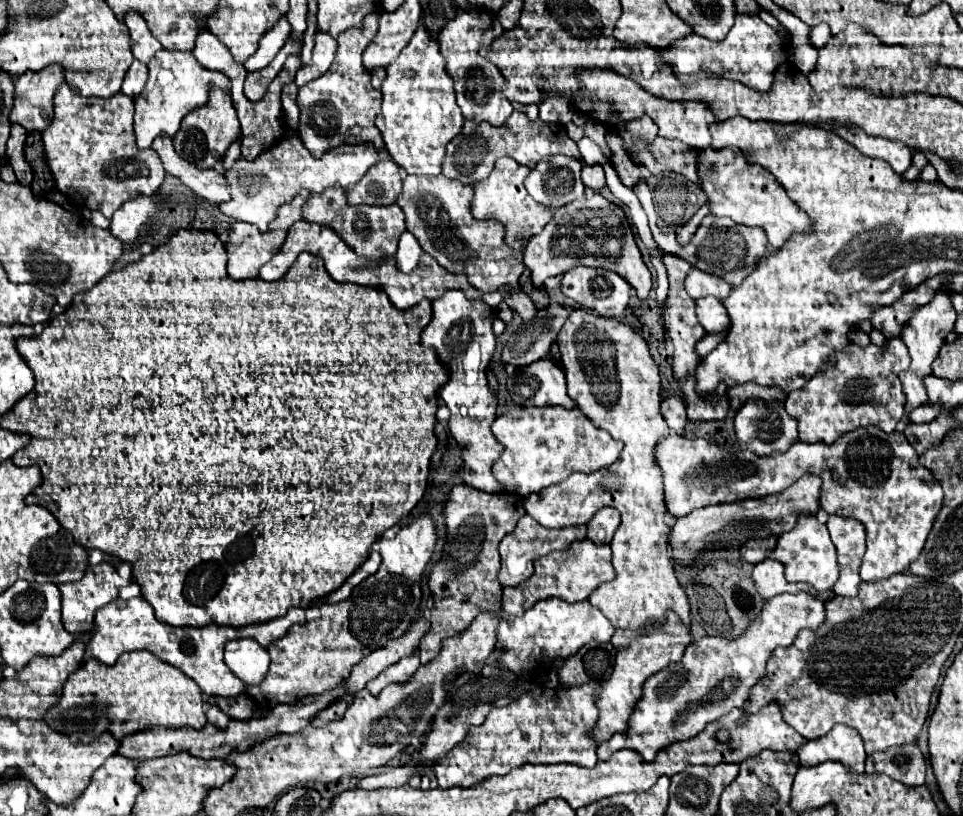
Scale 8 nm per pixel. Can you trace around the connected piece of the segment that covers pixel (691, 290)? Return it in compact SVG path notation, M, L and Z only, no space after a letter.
M692 267L692 271L686 277L686 293L692 299L712 295L718 301L724 301L732 293L732 285L728 285L722 277L716 277L716 275L710 275Z

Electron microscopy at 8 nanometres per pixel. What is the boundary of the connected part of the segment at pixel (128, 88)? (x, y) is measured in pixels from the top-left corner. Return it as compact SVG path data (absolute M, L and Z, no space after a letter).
M134 61L124 77L124 85L122 85L122 93L126 93L128 97L138 97L138 93L144 89L148 81L148 69L144 63Z

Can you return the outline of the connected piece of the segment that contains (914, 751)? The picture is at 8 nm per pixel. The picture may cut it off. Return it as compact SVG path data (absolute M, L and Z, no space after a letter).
M916 743L888 749L888 753L874 753L870 759L866 761L868 775L872 775L874 765L878 765L878 773L884 773L896 781L902 781L910 787L924 785L924 757Z

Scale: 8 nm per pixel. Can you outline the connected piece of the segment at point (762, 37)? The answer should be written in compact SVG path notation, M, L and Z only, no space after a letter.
M736 17L734 27L722 41L690 35L678 41L678 45L672 45L672 49L662 51L662 59L672 65L674 73L678 73L682 81L694 81L706 75L722 75L734 81L742 81L756 91L766 91L772 85L774 69L788 61L788 51L782 41L778 41L776 31L760 17Z

